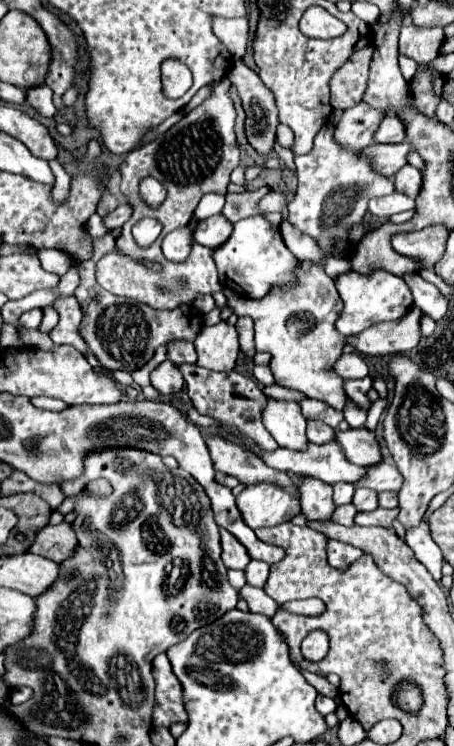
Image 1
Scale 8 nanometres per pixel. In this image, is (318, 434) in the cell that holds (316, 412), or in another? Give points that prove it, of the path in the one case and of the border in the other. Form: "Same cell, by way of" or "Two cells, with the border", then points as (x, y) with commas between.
Two cells, with the border (308, 422), (320, 421), (320, 424), (328, 425), (329, 427), (333, 427), (333, 429), (336, 430)

